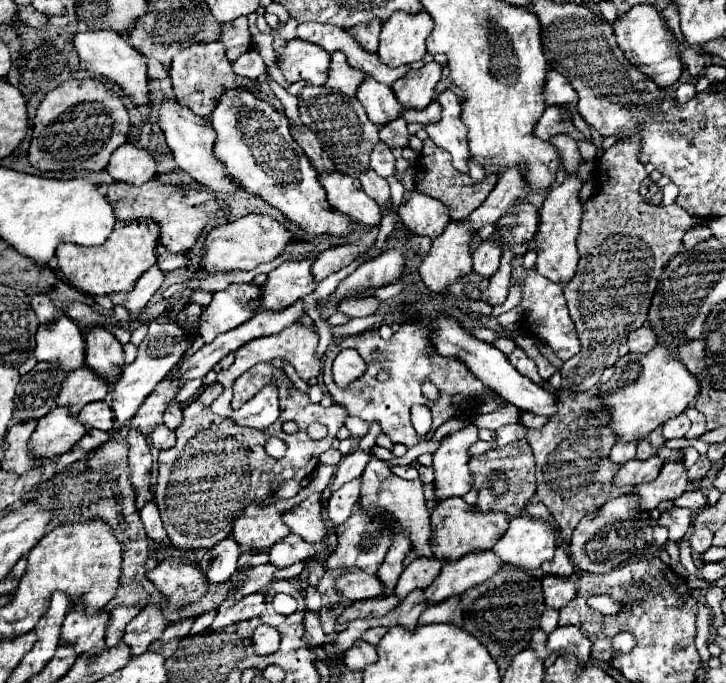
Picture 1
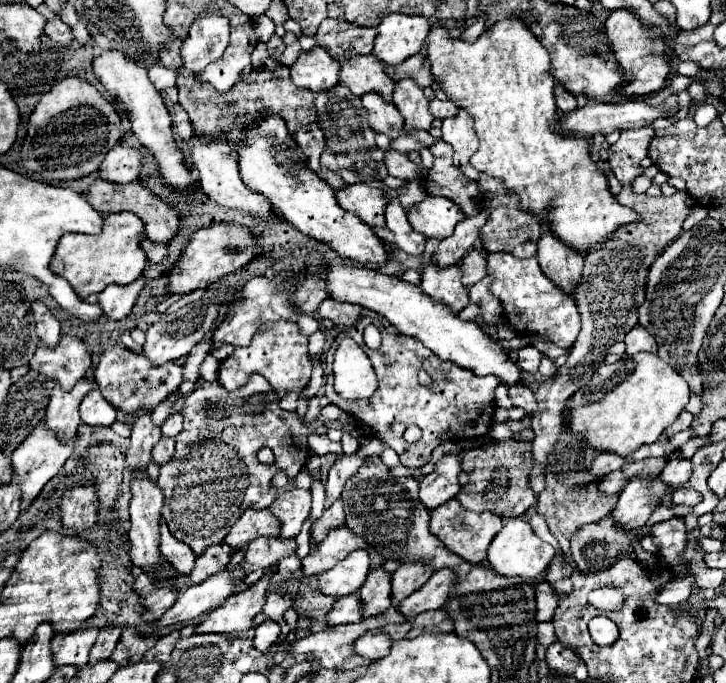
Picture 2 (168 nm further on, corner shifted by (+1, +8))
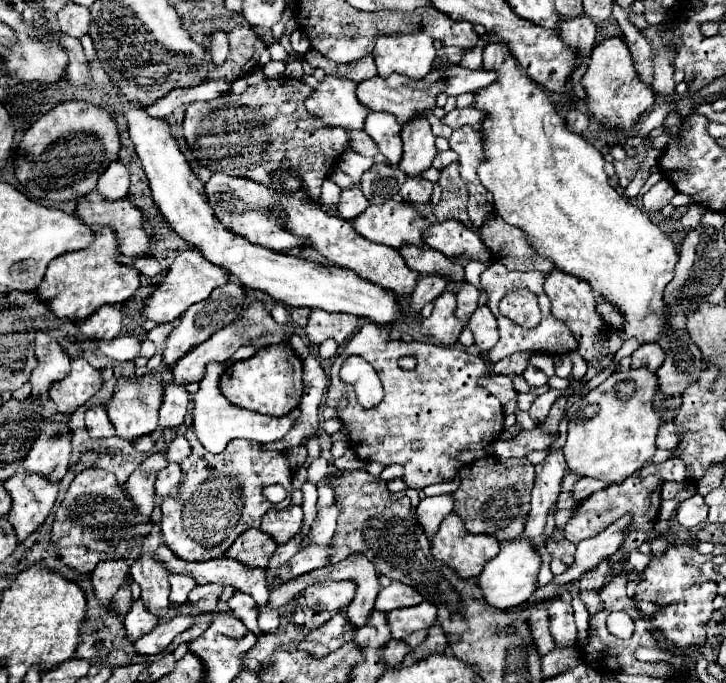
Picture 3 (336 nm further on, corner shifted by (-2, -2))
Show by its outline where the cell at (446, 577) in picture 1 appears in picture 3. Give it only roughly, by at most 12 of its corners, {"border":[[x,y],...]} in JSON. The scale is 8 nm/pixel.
{"border":[[431,603],[387,613],[393,639],[429,629],[437,609]]}

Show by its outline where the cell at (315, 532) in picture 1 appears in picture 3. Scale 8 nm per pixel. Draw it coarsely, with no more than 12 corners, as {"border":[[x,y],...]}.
{"border":[[299,505],[269,509],[261,531],[281,545],[301,531]]}

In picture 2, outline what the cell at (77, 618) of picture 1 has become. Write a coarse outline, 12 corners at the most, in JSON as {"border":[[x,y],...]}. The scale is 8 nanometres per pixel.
{"border":[[80,627],[52,637],[56,665],[88,663],[98,629]]}

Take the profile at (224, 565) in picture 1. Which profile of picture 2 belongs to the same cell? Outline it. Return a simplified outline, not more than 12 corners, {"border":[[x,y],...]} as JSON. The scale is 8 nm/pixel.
{"border":[[226,543],[210,545],[196,557],[190,571],[192,583],[230,563]]}

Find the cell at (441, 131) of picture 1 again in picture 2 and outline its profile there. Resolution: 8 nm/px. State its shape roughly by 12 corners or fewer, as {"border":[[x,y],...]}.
{"border":[[464,107],[442,121],[442,139],[454,147],[454,165],[472,181],[470,155],[478,149],[474,121]]}

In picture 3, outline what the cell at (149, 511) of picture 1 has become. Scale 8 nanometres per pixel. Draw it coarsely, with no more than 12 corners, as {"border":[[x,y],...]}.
{"border":[[171,575],[171,603],[187,603],[197,585],[189,575]]}

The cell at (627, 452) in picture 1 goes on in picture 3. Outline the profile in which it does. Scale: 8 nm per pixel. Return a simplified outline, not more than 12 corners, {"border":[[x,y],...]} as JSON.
{"border":[[583,477],[571,489],[575,501],[587,499],[591,493],[607,485],[597,479]]}

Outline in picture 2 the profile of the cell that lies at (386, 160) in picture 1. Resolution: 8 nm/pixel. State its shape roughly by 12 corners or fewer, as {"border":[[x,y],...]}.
{"border":[[386,151],[384,165],[392,177],[418,179],[416,167],[406,153]]}

